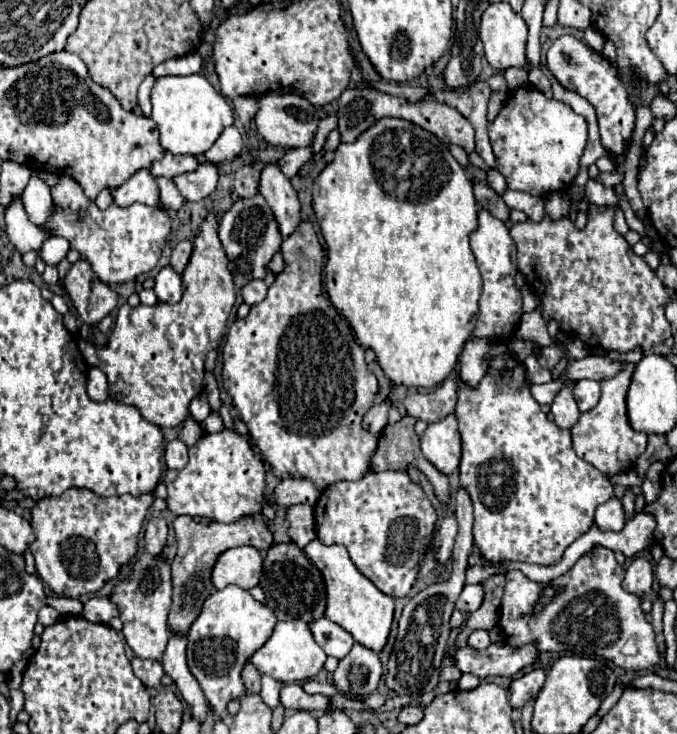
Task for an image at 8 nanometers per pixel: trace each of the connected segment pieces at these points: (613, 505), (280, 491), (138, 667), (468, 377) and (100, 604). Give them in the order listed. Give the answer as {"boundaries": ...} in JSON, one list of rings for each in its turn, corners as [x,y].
{"boundaries":[[[[610,498],[608,502],[600,504],[596,508],[596,518],[594,518],[596,526],[600,530],[614,530],[620,532],[626,524],[626,514],[624,514],[624,506],[618,498]]],[[[286,478],[274,490],[276,502],[280,506],[292,506],[292,504],[314,506],[320,494],[322,490],[310,478]]],[[[132,658],[130,662],[132,662],[132,670],[134,670],[134,674],[142,680],[144,686],[148,686],[148,688],[156,688],[156,686],[160,686],[160,678],[162,678],[162,674],[164,674],[160,662],[142,660],[142,658]]],[[[468,340],[464,344],[462,356],[460,356],[460,380],[466,386],[478,386],[480,378],[488,372],[488,352],[490,352],[488,340]]],[[[94,596],[94,598],[90,598],[84,604],[84,618],[90,620],[90,622],[102,622],[102,624],[106,624],[114,616],[118,616],[118,610],[116,610],[116,606],[108,598]]]]}

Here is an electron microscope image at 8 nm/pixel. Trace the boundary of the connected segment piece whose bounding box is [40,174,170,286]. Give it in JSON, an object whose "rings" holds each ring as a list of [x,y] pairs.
{"rings":[[[66,174],[58,176],[50,194],[54,204],[52,214],[40,228],[66,238],[70,242],[70,250],[76,250],[80,258],[92,266],[100,282],[108,286],[124,284],[156,268],[170,234],[170,216],[164,210],[150,208],[146,204],[132,204],[126,208],[112,204],[106,210],[100,210],[82,194],[80,184]]]}

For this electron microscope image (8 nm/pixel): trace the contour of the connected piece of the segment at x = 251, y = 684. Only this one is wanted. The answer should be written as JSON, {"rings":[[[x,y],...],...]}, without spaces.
{"rings":[[[248,662],[248,666],[244,668],[244,672],[242,672],[242,676],[244,676],[244,684],[246,684],[246,690],[248,692],[260,692],[260,674],[258,674],[258,670],[252,666],[252,662]]]}

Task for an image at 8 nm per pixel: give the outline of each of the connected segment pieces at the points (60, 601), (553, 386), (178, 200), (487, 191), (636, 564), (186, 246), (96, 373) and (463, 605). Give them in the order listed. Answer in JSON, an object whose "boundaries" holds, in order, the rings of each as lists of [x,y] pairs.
{"boundaries":[[[[48,596],[46,604],[56,608],[62,616],[70,614],[70,616],[80,616],[82,614],[82,602],[74,600],[74,598],[64,598],[64,596]]],[[[560,378],[558,382],[556,380],[552,380],[552,382],[548,382],[548,384],[542,384],[542,386],[530,386],[530,390],[532,390],[532,396],[536,398],[536,402],[538,404],[552,404],[552,400],[554,400],[554,396],[558,394],[558,390],[564,386],[564,378]]],[[[158,178],[158,186],[160,186],[160,200],[162,200],[162,204],[168,210],[176,212],[184,204],[184,198],[182,198],[180,190],[176,188],[176,184],[170,178]]],[[[474,180],[474,196],[476,196],[478,204],[484,210],[488,210],[492,216],[496,216],[500,220],[508,220],[510,208],[504,204],[502,196],[496,194],[488,184],[482,184],[480,180]]],[[[638,556],[632,560],[632,564],[626,568],[626,576],[624,576],[624,590],[636,594],[636,596],[646,596],[652,592],[652,584],[654,584],[654,570],[650,560]]],[[[182,240],[182,242],[178,242],[176,248],[172,250],[170,266],[172,266],[178,274],[182,274],[184,268],[186,268],[186,264],[188,264],[188,260],[190,260],[190,256],[192,256],[192,242],[190,242],[190,240]]],[[[90,368],[88,370],[88,396],[96,402],[102,402],[110,396],[110,390],[108,390],[108,380],[106,380],[106,374],[100,370],[100,368]]],[[[482,584],[464,586],[464,590],[462,590],[462,594],[460,594],[458,602],[456,602],[456,608],[460,612],[464,612],[464,614],[470,614],[470,612],[474,612],[474,610],[480,608],[482,600],[484,600],[484,588],[482,588]]]]}

